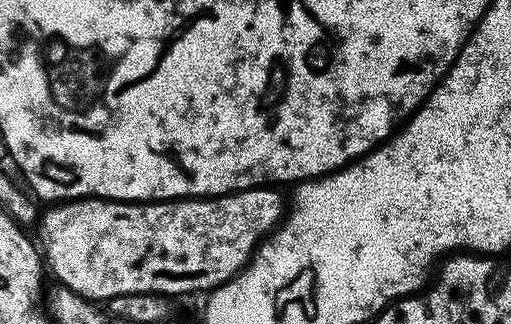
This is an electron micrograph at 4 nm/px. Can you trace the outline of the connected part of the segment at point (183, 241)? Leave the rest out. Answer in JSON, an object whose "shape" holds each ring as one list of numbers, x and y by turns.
{"shape":[[259,186,251,190,237,190,233,194,222,194,220,196,206,196,204,198,194,198,192,200,158,200,155,202,119,202,111,198,75,198,67,202,59,202,48,207,49,210,40,215,39,246,43,251,44,261,60,285,71,288,79,296,88,298,98,304,115,296,127,296,135,292,147,292,148,294,163,294,166,296,178,296,177,294,193,294,196,290,208,292,214,290,216,286,222,286,224,282,229,282,236,278,250,258,253,257,254,250,265,241,266,237,277,229,283,215,287,210,286,199,281,199,281,194,277,188,269,186]]}

